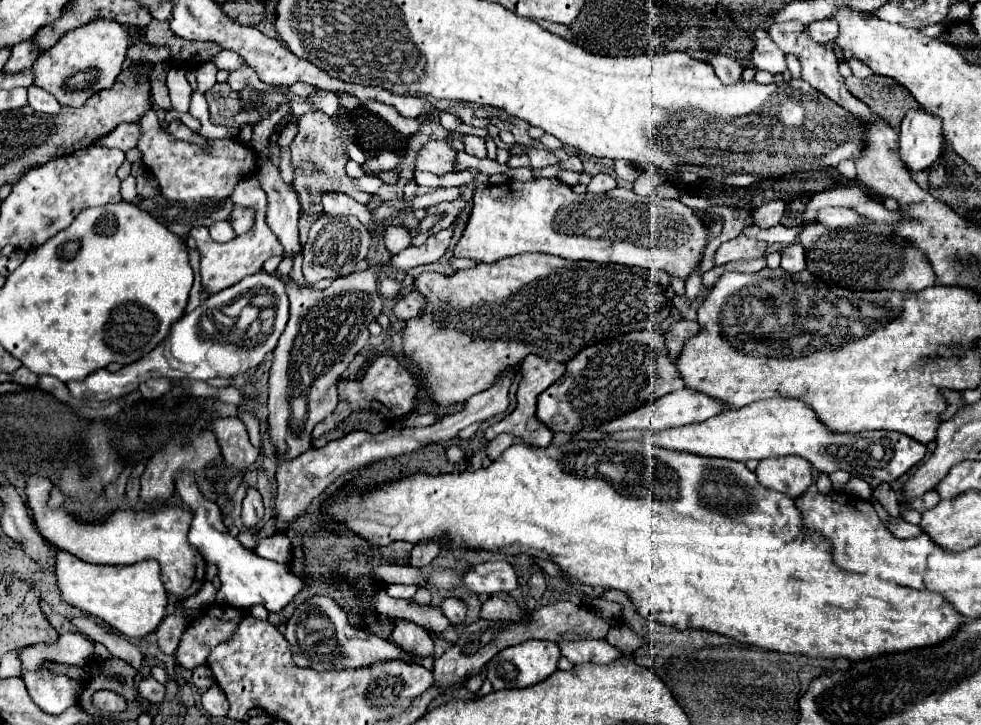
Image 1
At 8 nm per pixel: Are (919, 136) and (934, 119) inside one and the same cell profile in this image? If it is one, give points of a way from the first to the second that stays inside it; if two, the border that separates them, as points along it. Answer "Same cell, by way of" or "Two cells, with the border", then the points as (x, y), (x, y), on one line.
Same cell, by way of (926, 127)

